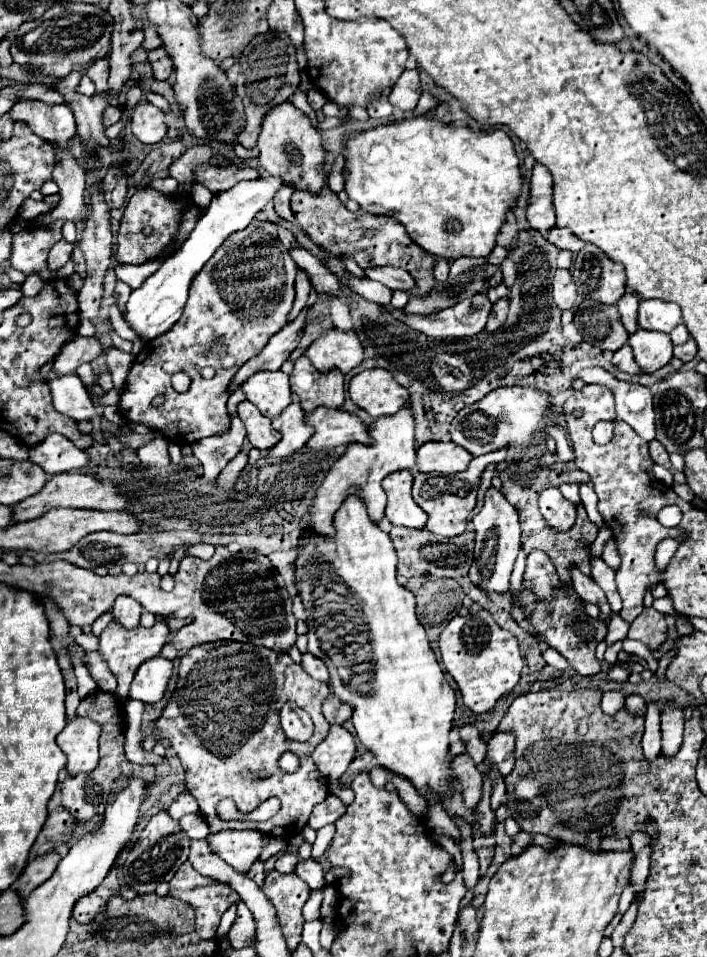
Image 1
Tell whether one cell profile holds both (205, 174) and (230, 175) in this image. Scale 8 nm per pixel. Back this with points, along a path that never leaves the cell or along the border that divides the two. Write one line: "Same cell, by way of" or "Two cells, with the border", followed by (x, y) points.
Same cell, by way of (218, 177)

